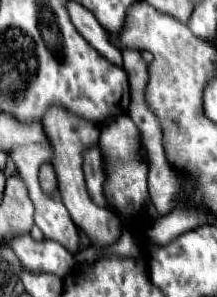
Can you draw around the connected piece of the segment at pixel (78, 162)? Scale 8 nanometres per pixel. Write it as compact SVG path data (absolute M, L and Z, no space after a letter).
M50 106L42 118L44 122L44 130L52 142L54 148L54 166L56 166L56 174L60 180L60 194L62 200L74 220L74 224L90 238L92 246L106 246L106 244L114 244L116 240L120 240L122 236L122 224L118 220L118 216L106 208L98 208L96 204L92 204L86 186L84 186L84 174L82 174L82 152L90 146L94 146L98 142L100 136L100 124L88 122L86 118L80 118L60 106Z

